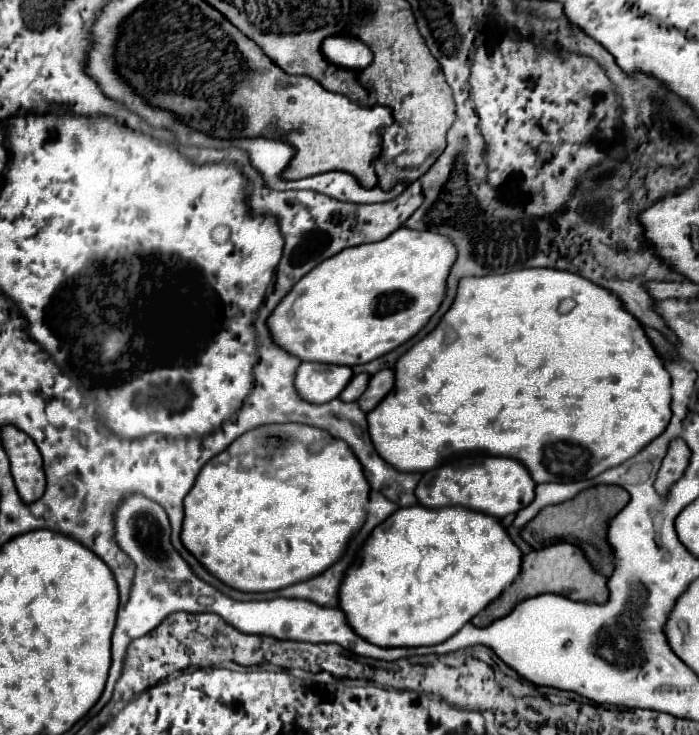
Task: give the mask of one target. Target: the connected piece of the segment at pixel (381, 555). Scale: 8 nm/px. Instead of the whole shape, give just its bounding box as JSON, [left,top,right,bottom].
[338,505,520,647]

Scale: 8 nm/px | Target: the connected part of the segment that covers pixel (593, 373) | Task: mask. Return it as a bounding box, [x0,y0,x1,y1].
[366,269,670,483]

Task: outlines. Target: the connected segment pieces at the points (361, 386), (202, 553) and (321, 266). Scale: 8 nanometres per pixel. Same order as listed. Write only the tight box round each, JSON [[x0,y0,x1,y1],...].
[[338,373,370,401],[182,423,370,593],[268,227,456,365]]

